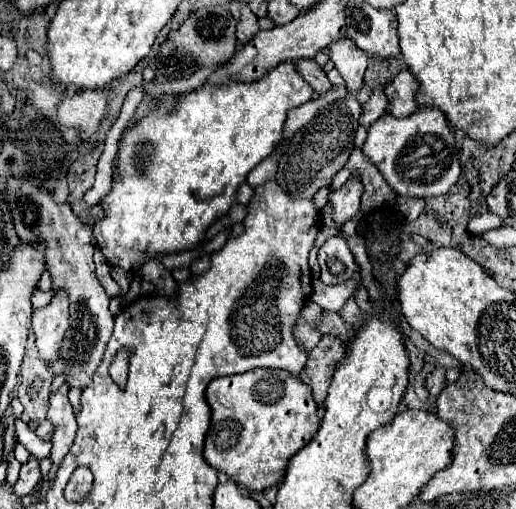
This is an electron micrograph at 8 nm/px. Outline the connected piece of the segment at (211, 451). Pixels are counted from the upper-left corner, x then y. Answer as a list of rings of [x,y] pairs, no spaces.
[[[255,369],[241,375],[217,377],[209,383],[205,399],[211,407],[211,425],[205,435],[205,449],[203,449],[205,461],[213,469],[229,475],[237,485],[243,485],[249,491],[263,491],[283,481],[289,459],[303,445],[307,445],[319,429],[317,405],[313,401],[311,387],[301,383],[295,375],[287,371]]]

